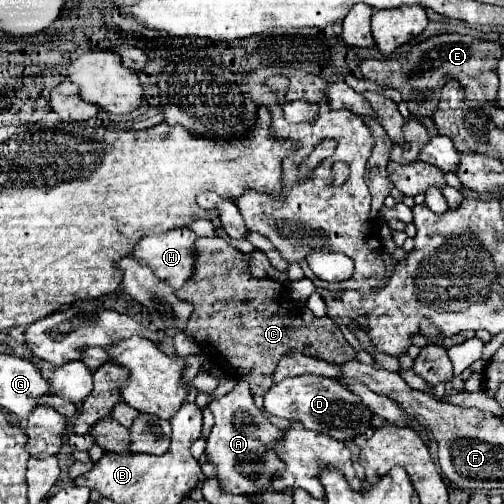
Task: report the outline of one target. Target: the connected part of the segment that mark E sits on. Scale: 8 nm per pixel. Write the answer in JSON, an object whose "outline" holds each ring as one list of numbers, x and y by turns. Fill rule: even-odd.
{"outline":[[437,35,429,37,413,47,413,51,401,55,399,59,385,59,385,61,363,61,359,63,361,73,365,79,371,79,383,87,393,87,401,91,403,101,409,103,409,111,421,117,431,117,437,111,441,89,447,81,457,79,465,89,467,103,477,107,495,105,497,107,497,57,503,57,503,45,481,41,471,35]]}

